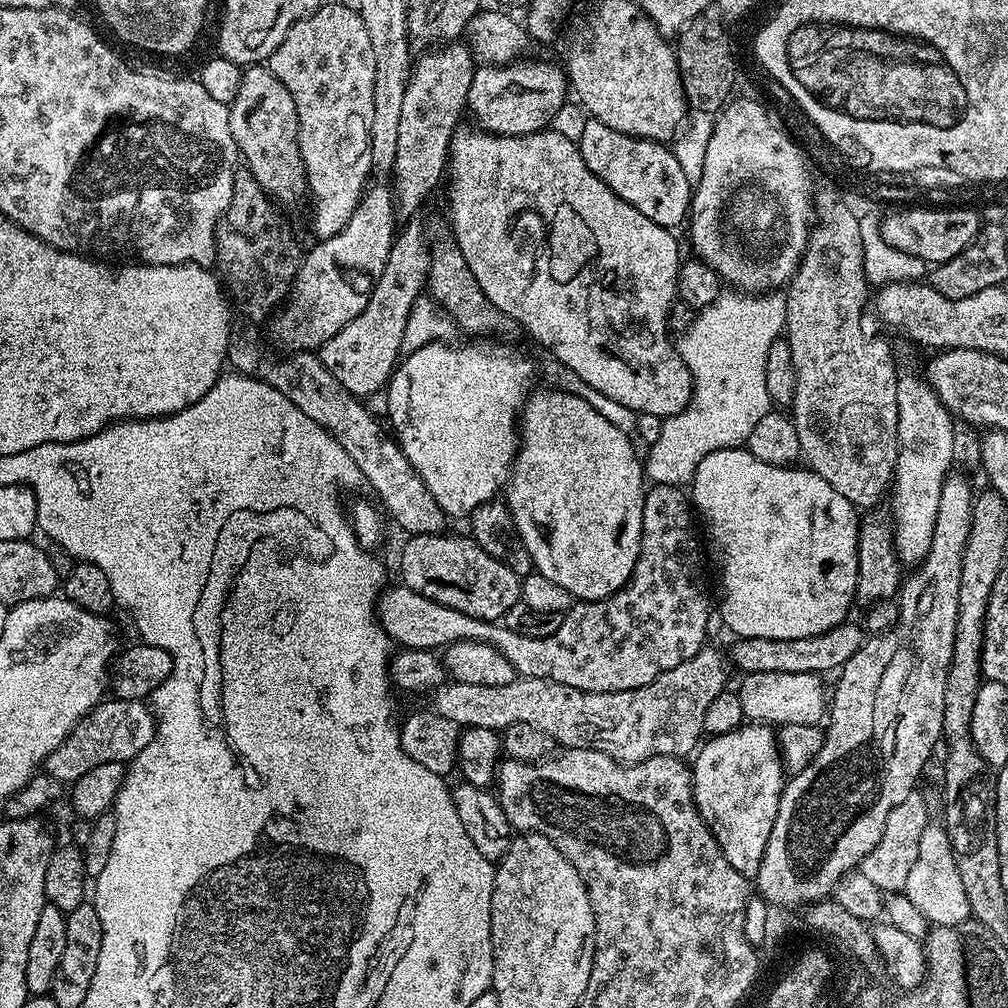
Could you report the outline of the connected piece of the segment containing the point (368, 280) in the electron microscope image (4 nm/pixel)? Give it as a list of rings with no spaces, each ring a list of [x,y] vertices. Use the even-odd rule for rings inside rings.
[[[387,183],[365,187],[351,218],[330,238],[316,242],[312,249],[303,253],[300,261],[300,269],[296,271],[296,278],[292,281],[291,289],[283,301],[282,307],[271,317],[268,332],[278,347],[284,348],[285,353],[310,352],[318,350],[325,344],[342,326],[354,322],[362,310],[366,310],[366,302],[386,266],[386,258],[392,249],[392,242],[397,231],[398,217],[396,205],[392,198],[391,187]]]

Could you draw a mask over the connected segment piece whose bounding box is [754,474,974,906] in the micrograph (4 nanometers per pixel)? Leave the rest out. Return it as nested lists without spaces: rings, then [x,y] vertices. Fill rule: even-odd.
[[[949,474],[944,479],[944,483],[940,486],[940,497],[938,498],[938,512],[937,518],[934,522],[934,530],[932,531],[932,545],[928,548],[927,552],[924,554],[924,559],[920,561],[919,564],[915,565],[911,569],[912,572],[903,577],[900,590],[898,593],[898,603],[897,608],[897,622],[890,631],[881,635],[869,635],[865,639],[864,643],[860,645],[860,649],[850,657],[844,667],[839,669],[838,677],[840,676],[840,681],[836,684],[836,693],[833,691],[830,696],[830,715],[826,720],[826,731],[824,733],[824,745],[822,750],[819,750],[817,757],[810,762],[808,766],[801,773],[793,775],[791,779],[785,783],[784,792],[780,795],[780,805],[778,806],[778,814],[774,818],[774,830],[770,830],[770,842],[766,842],[766,850],[764,851],[764,857],[762,857],[762,866],[758,870],[758,874],[754,877],[754,884],[760,887],[760,892],[767,899],[767,903],[771,904],[781,904],[789,906],[811,906],[825,898],[831,897],[836,890],[836,883],[843,878],[847,872],[853,871],[859,865],[862,858],[866,858],[866,854],[870,854],[870,850],[874,850],[874,846],[878,846],[878,838],[882,838],[882,830],[886,830],[886,818],[890,818],[890,814],[901,802],[908,799],[909,796],[913,795],[914,789],[912,788],[916,784],[916,779],[920,776],[920,771],[924,768],[924,763],[932,756],[932,751],[936,748],[936,743],[939,745],[942,740],[942,733],[944,731],[944,695],[946,694],[946,678],[948,677],[948,667],[952,661],[952,655],[954,654],[954,638],[956,637],[956,623],[958,622],[958,586],[960,585],[960,575],[962,574],[962,558],[964,557],[964,547],[966,546],[966,538],[970,534],[970,526],[972,525],[972,502],[974,499],[974,488],[968,485],[968,480],[964,476],[956,476],[957,474]]]

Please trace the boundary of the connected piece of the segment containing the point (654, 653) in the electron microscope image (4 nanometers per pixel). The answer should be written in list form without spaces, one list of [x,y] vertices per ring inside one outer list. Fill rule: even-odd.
[[[651,485],[644,496],[638,562],[627,584],[601,600],[573,603],[563,613],[562,626],[546,638],[526,638],[526,634],[514,634],[514,630],[504,627],[503,623],[470,618],[458,610],[450,610],[450,606],[422,598],[422,594],[403,586],[381,591],[374,608],[376,619],[388,639],[404,648],[443,650],[459,640],[477,640],[498,649],[506,662],[514,666],[520,678],[542,678],[587,692],[621,692],[641,688],[666,674],[666,670],[674,670],[674,666],[682,661],[694,658],[694,654],[698,654],[707,641],[704,639],[708,636],[708,584],[704,581],[704,564],[700,561],[700,544],[692,529],[691,515],[689,499],[681,487]]]

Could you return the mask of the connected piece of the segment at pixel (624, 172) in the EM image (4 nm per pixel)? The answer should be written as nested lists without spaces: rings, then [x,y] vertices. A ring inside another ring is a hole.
[[[591,118],[585,121],[584,129],[578,135],[578,147],[589,170],[610,186],[618,198],[646,214],[650,222],[658,222],[658,226],[669,230],[676,230],[680,223],[681,227],[690,216],[694,186],[686,178],[671,147],[664,142],[639,140],[636,136],[610,130],[610,126]]]

